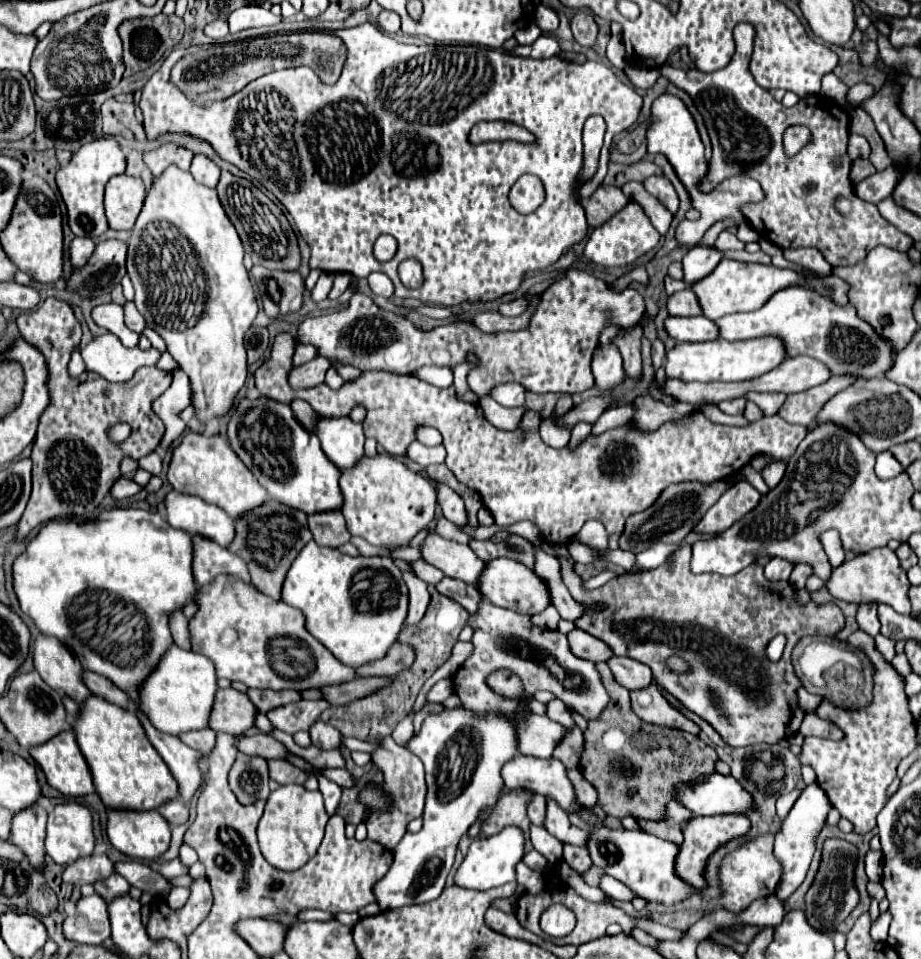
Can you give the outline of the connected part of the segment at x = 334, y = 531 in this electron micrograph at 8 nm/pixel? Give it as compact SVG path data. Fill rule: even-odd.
M341 511L309 515L309 529L313 533L315 543L321 547L333 547L335 549L351 539Z

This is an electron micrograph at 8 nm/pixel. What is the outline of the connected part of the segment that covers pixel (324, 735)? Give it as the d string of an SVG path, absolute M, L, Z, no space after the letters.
M317 721L309 729L309 733L311 733L313 745L319 747L319 749L329 751L329 749L337 749L341 745L341 733L335 727L331 727L331 725L323 723L323 721Z

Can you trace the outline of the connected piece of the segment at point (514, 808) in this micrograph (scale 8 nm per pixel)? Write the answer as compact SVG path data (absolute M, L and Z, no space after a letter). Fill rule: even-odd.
M509 789L493 807L487 819L481 821L481 835L495 835L507 825L517 825L523 829L525 836L525 853L533 850L529 838L529 827L531 821L527 817L527 805L533 799L533 791L529 789Z

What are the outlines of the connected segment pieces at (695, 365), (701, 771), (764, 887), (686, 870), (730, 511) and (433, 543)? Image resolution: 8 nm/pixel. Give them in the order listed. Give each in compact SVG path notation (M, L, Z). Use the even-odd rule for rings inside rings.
M759 337L747 341L709 341L709 343L677 343L667 353L665 373L671 379L681 379L683 383L711 383L711 381L747 381L755 379L785 359L783 343L777 337Z
M599 663L597 669L603 677L605 689L611 695L611 705L597 721L589 721L585 731L585 751L581 755L581 773L597 789L597 805L607 815L649 821L663 819L667 815L667 803L675 799L675 785L715 773L719 757L715 749L703 743L697 735L641 721L629 705L629 691L615 681L607 663ZM609 739L625 739L625 743L617 751L611 751ZM609 783L613 785L611 791ZM629 791L635 791L635 795L629 795Z
M765 833L765 835L745 843L741 849L737 849L735 853L729 853L723 859L719 875L721 875L721 885L723 885L725 895L719 903L719 907L731 909L731 911L741 911L741 909L749 907L749 903L753 899L775 893L775 887L781 877L781 865L773 857L773 837L775 837L773 833Z
M713 815L713 817L693 817L685 827L683 827L683 835L685 841L679 849L677 861L675 861L675 871L679 873L681 879L685 879L687 883L691 883L697 889L705 889L707 881L705 881L705 865L707 859L725 843L729 843L735 837L747 835L751 829L751 823L745 815Z
M737 481L733 483L723 497L705 513L705 517L697 523L697 533L713 533L719 529L727 529L735 521L743 518L759 503L762 495L749 483Z
M431 533L421 545L423 559L433 567L441 569L447 577L461 579L465 583L477 585L483 567L487 565L479 559L469 545L447 541L437 533Z

